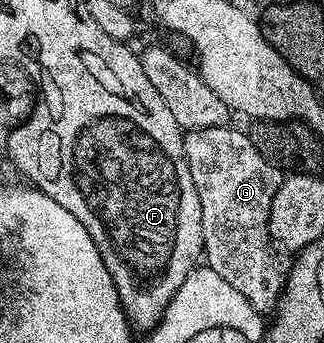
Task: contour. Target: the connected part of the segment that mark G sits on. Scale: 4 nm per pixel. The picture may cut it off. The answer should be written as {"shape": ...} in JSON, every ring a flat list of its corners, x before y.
{"shape":[[235,125,186,132,183,152,197,189,197,201,201,201,206,266,225,277,225,281,229,281,229,285,233,285,253,309,274,312,287,281,284,256,271,242,267,224,269,209,281,182,279,168,259,152,246,130,238,131]]}

